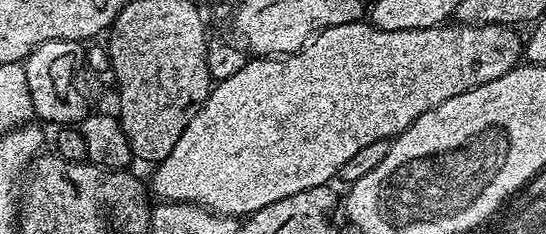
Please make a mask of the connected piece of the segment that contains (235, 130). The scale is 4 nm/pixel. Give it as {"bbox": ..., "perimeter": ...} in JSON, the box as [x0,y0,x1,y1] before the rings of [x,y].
{"bbox":[150,21,522,216],"perimeter":[[[367,21],[343,22],[337,26],[328,26],[309,41],[308,45],[297,50],[295,54],[283,56],[256,56],[245,61],[244,67],[230,80],[222,80],[213,85],[208,98],[198,108],[196,115],[186,124],[186,132],[178,136],[178,144],[155,167],[152,174],[150,190],[157,199],[166,202],[193,202],[195,206],[204,206],[214,214],[229,216],[247,216],[255,210],[266,208],[266,204],[274,204],[274,200],[282,200],[286,196],[294,196],[294,192],[302,192],[306,188],[327,186],[339,175],[342,164],[350,160],[366,144],[374,144],[378,140],[391,140],[402,133],[418,116],[430,112],[430,108],[438,108],[450,96],[458,96],[462,92],[470,92],[470,88],[478,88],[482,84],[490,84],[490,80],[498,80],[498,76],[506,76],[506,72],[516,69],[522,58],[522,38],[516,35],[515,29],[506,26],[466,26],[463,24],[441,24],[422,28],[421,30],[403,30],[390,32],[379,30]]]}

